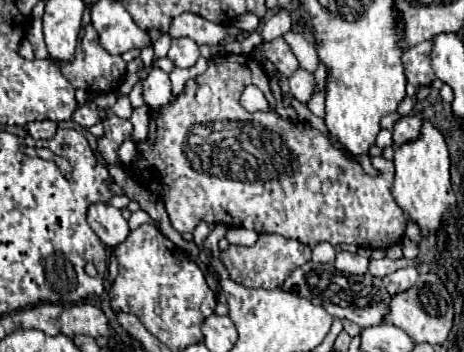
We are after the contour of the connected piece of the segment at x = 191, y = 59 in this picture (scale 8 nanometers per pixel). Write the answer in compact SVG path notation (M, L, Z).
M175 38L167 56L175 66L191 68L199 60L199 46L191 38Z

